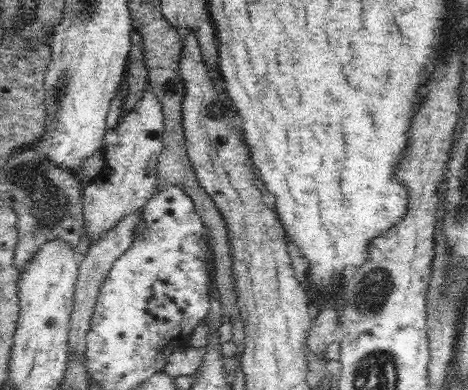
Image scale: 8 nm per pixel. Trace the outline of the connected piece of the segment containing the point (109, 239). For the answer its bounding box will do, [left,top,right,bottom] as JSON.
[68,211,142,361]

